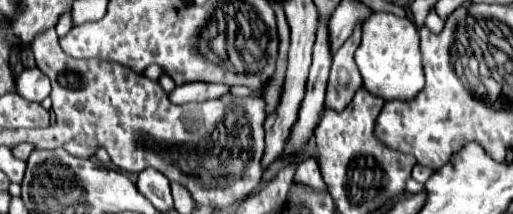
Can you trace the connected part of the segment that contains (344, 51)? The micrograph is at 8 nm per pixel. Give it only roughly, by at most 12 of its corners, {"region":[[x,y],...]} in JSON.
{"region":[[361,27],[335,53],[325,107],[343,111],[361,89],[353,53]]}

